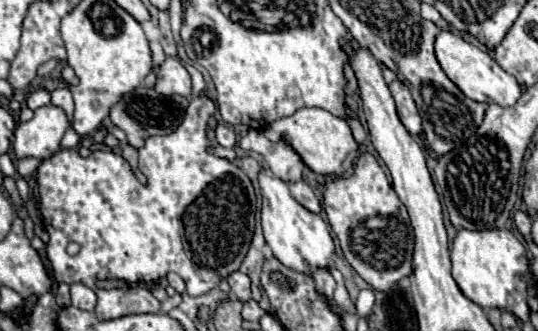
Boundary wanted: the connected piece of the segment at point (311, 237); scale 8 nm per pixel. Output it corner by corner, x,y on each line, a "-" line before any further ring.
260,173
260,187
262,187
262,229
268,247
272,249
274,257
288,269
304,273
304,275
314,275
318,267
326,267
328,271
336,267
334,261
334,239
330,235
328,223
316,215
310,213
306,207
302,207
288,191
288,185
270,175
270,173

